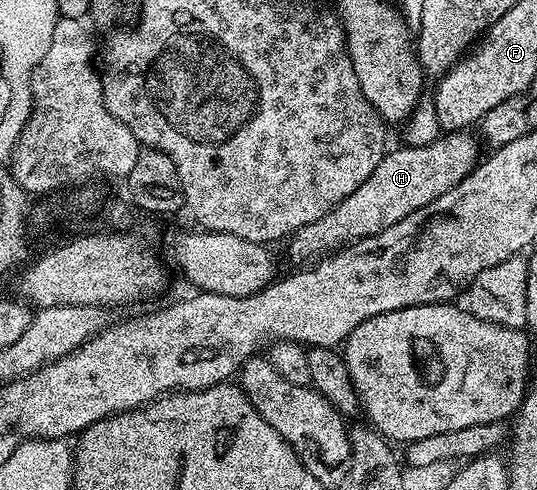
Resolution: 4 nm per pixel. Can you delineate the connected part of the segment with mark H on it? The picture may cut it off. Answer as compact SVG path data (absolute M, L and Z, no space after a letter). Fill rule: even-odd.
M468 130L451 131L438 135L435 141L431 141L427 145L418 147L401 145L398 151L386 150L379 165L375 165L375 170L371 172L371 177L367 177L367 181L363 181L363 185L359 185L359 189L355 189L355 193L351 193L343 201L339 201L339 205L335 205L323 217L319 217L319 221L315 221L311 225L303 225L299 230L293 232L288 240L288 243L290 242L290 257L313 261L326 253L339 251L341 248L349 246L350 243L357 243L361 239L371 237L375 233L403 221L403 217L415 213L415 209L423 209L431 201L435 201L435 197L443 197L443 193L447 193L447 189L455 189L455 185L459 185L459 181L463 181L463 177L471 174L479 162L479 155L477 156L478 136L469 134L473 133Z

